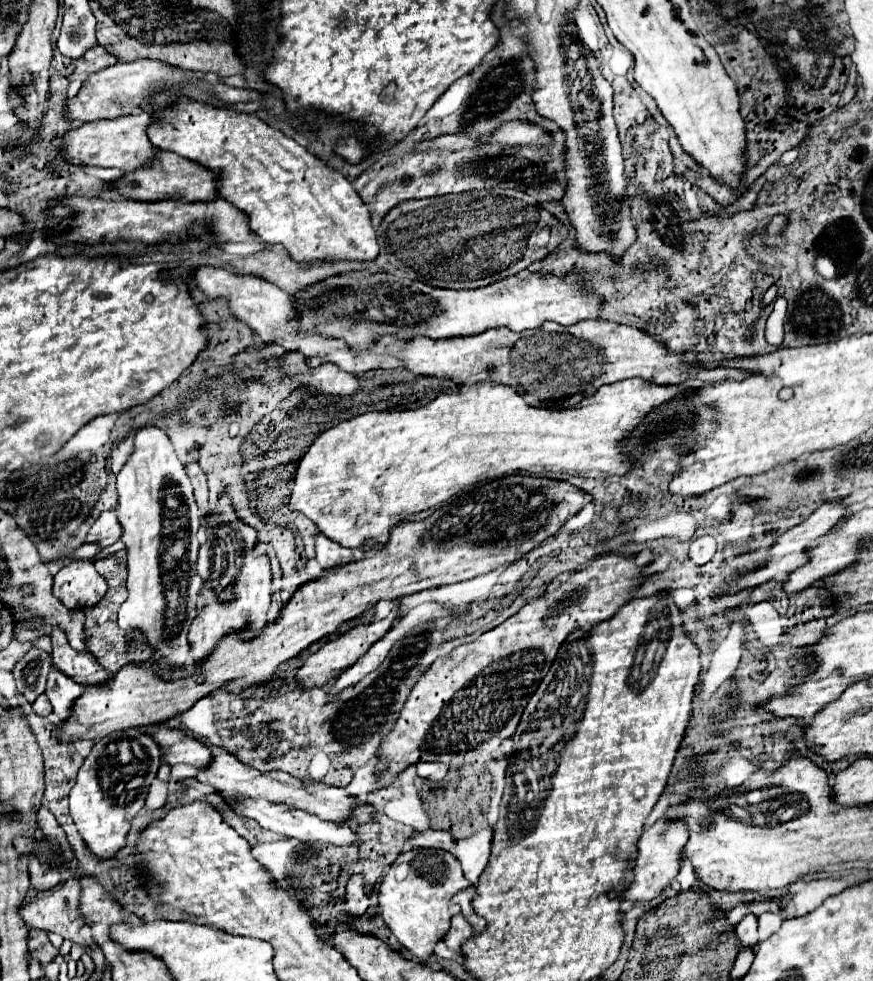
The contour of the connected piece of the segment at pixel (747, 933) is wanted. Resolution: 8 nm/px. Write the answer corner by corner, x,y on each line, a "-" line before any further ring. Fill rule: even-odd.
745,915
739,925
735,927
737,939
739,939
739,947
753,947
757,943
757,917
755,915

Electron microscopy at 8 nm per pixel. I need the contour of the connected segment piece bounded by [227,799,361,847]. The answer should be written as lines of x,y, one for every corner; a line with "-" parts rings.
227,799
227,803
243,817
249,817
249,819
255,819
263,829
269,829
273,833
279,833
283,837
293,837
293,839
299,839
303,843
307,841
321,841
321,843
331,843
331,845
355,845
359,847
361,841
359,841
359,833
353,831
349,825
345,823
329,823
329,821
321,821
319,817
313,817
309,813
303,813
303,811
297,811
297,809
291,809
291,807
281,807
281,805
273,805
265,799
259,799
259,801
243,801
241,805
233,805
233,799

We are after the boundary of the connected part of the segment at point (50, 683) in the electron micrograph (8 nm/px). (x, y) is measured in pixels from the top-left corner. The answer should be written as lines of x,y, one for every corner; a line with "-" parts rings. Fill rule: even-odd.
55,667
49,671
45,695
53,705
53,713
57,713
61,721
65,721
69,717
71,705
83,693
83,689
85,689
83,685
75,683
73,679
69,679
65,673
57,671

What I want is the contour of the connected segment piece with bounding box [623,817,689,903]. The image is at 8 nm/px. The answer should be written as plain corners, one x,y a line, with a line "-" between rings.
657,819
639,839
639,853
635,861
635,879
631,887
625,891
623,899
631,901
651,901
661,895
661,891
677,877
681,861
683,861
683,849
689,839
689,829
681,819

